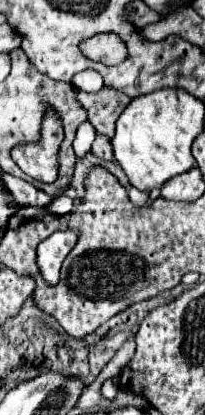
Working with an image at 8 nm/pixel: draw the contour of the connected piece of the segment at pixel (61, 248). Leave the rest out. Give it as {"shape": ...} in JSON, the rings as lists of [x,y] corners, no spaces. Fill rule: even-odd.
{"shape":[[[67,230],[67,232],[55,232],[47,240],[43,240],[37,248],[37,264],[43,272],[43,278],[49,284],[59,282],[59,268],[69,254],[69,250],[77,242],[77,232]]]}

